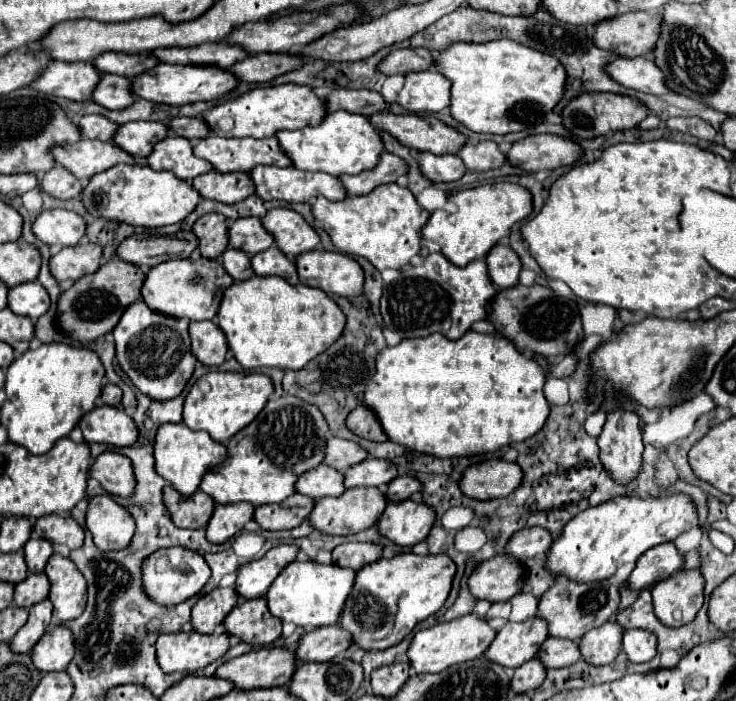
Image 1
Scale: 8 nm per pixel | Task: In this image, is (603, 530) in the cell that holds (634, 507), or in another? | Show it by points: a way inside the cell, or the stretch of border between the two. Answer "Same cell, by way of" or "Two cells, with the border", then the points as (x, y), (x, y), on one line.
Same cell, by way of (617, 522)

